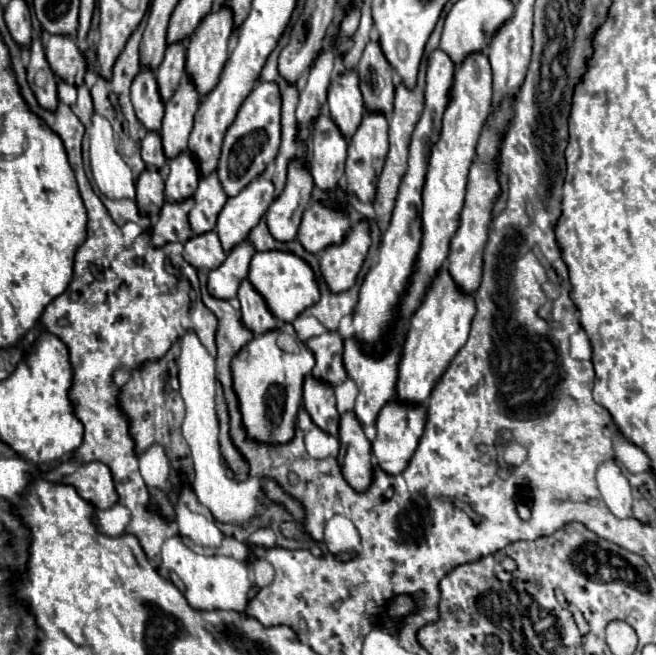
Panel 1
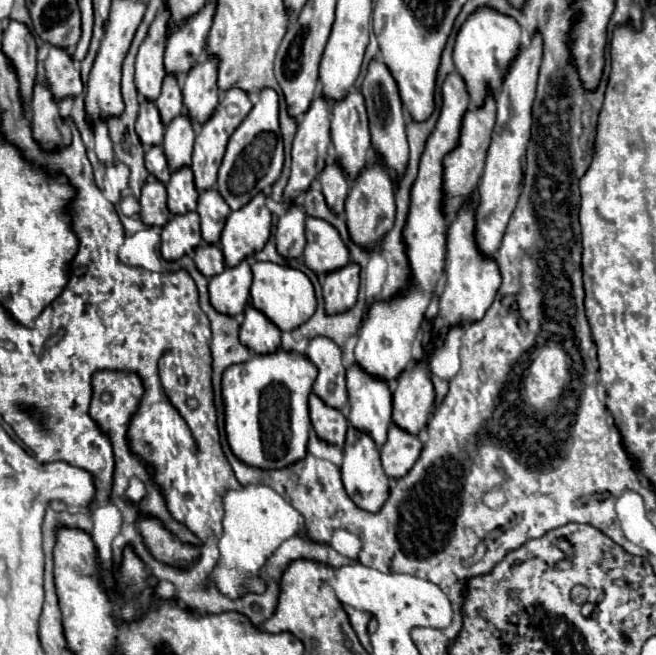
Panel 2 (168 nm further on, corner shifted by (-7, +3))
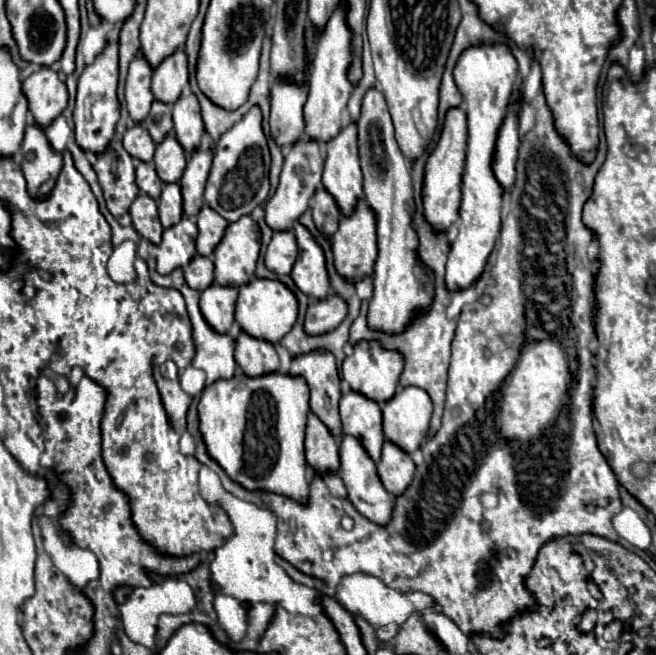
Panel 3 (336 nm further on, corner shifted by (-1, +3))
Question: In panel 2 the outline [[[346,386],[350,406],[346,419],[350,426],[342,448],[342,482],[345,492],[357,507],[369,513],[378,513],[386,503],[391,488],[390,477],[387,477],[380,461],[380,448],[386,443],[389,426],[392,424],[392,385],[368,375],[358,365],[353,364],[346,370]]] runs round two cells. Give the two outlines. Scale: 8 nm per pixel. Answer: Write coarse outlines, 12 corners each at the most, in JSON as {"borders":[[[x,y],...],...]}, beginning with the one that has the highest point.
{"borders":[[[346,370],[350,426],[378,448],[392,424],[392,385]],[[348,426],[340,473],[360,509],[378,513],[391,488],[380,448]]]}

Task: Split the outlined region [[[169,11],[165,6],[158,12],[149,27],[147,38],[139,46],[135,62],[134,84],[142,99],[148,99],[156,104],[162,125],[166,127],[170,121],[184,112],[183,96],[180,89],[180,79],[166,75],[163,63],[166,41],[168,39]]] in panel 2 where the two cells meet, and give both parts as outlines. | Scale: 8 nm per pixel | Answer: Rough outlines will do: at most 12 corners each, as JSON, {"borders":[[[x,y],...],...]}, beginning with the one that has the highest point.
{"borders":[[[165,6],[139,46],[134,84],[155,102],[162,90],[169,11]],[[166,75],[154,102],[162,125],[184,112],[180,79]]]}

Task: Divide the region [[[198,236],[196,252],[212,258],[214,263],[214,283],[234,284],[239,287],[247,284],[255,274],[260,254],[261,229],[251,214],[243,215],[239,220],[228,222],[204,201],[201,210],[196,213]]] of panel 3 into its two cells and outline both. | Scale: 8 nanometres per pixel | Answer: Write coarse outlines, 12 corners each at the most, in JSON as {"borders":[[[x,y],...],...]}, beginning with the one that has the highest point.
{"borders":[[[204,201],[196,252],[212,258],[229,222]],[[251,214],[229,222],[213,250],[214,283],[247,284],[261,229]]]}

